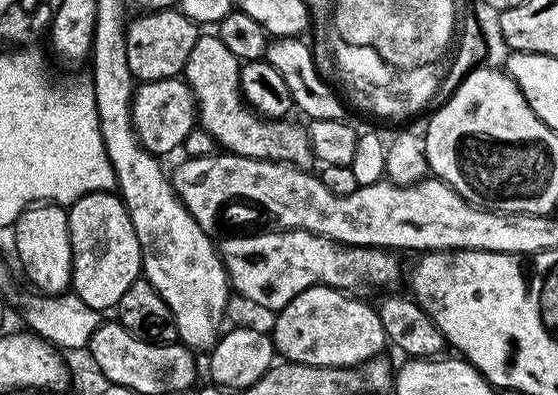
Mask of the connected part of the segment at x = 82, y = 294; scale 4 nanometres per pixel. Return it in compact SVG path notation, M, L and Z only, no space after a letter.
M94 192L83 194L77 202L67 207L70 224L70 244L72 245L72 285L74 293L92 309L99 312L111 311L122 300L126 288L141 277L140 245L134 232L134 224L124 207L124 201L116 192Z

